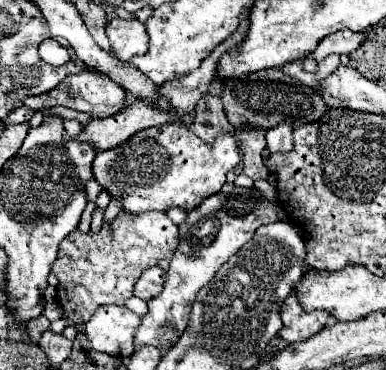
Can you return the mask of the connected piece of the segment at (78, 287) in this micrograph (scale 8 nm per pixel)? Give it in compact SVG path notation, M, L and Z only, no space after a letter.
M120 210L118 216L114 218L114 222L110 224L102 224L102 228L98 232L80 232L74 230L70 232L70 236L66 236L66 240L60 244L58 250L58 260L52 266L52 272L58 278L58 302L64 310L64 320L68 320L72 326L84 324L90 320L90 316L94 314L94 310L102 304L124 304L134 290L136 280L140 278L140 274L144 270L148 270L150 266L154 266L158 260L166 258L170 260L170 256L174 256L174 248L178 246L178 226L166 216L166 212L160 210L152 210L152 212L142 212L142 214L132 214L132 212L124 212Z

